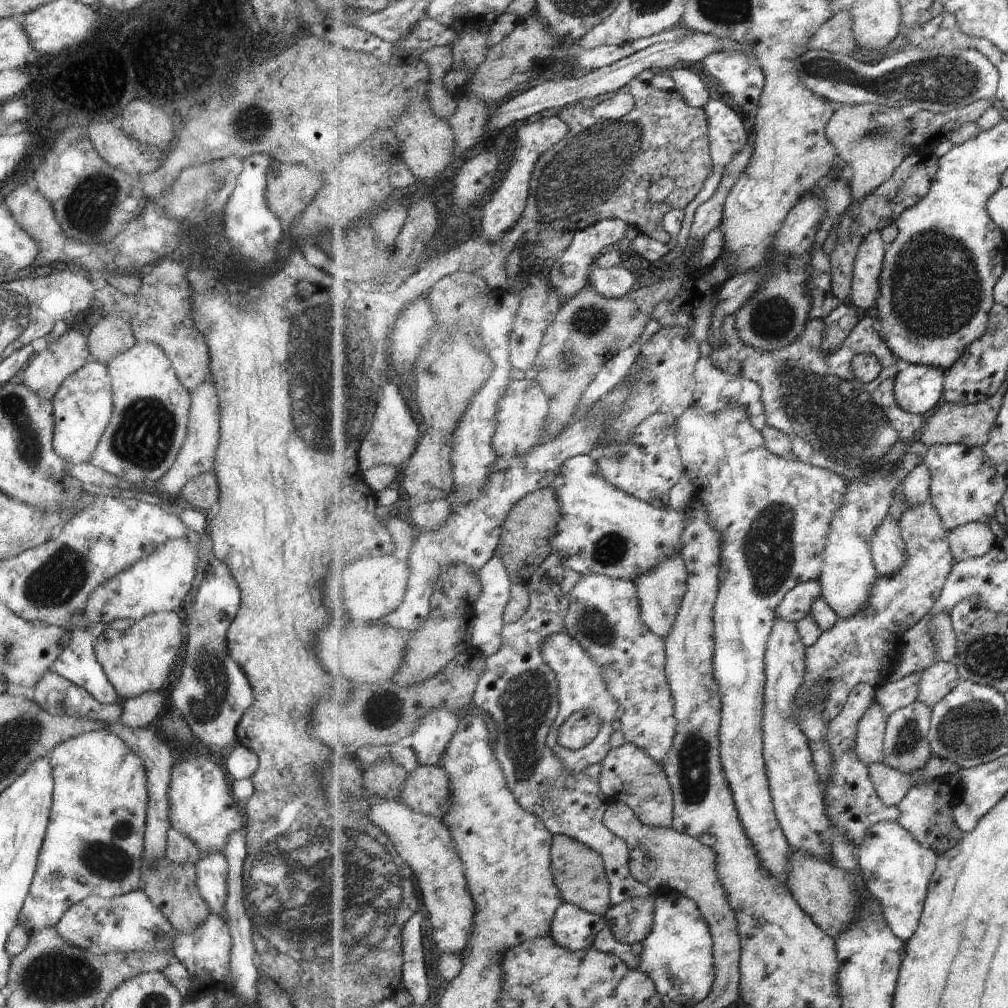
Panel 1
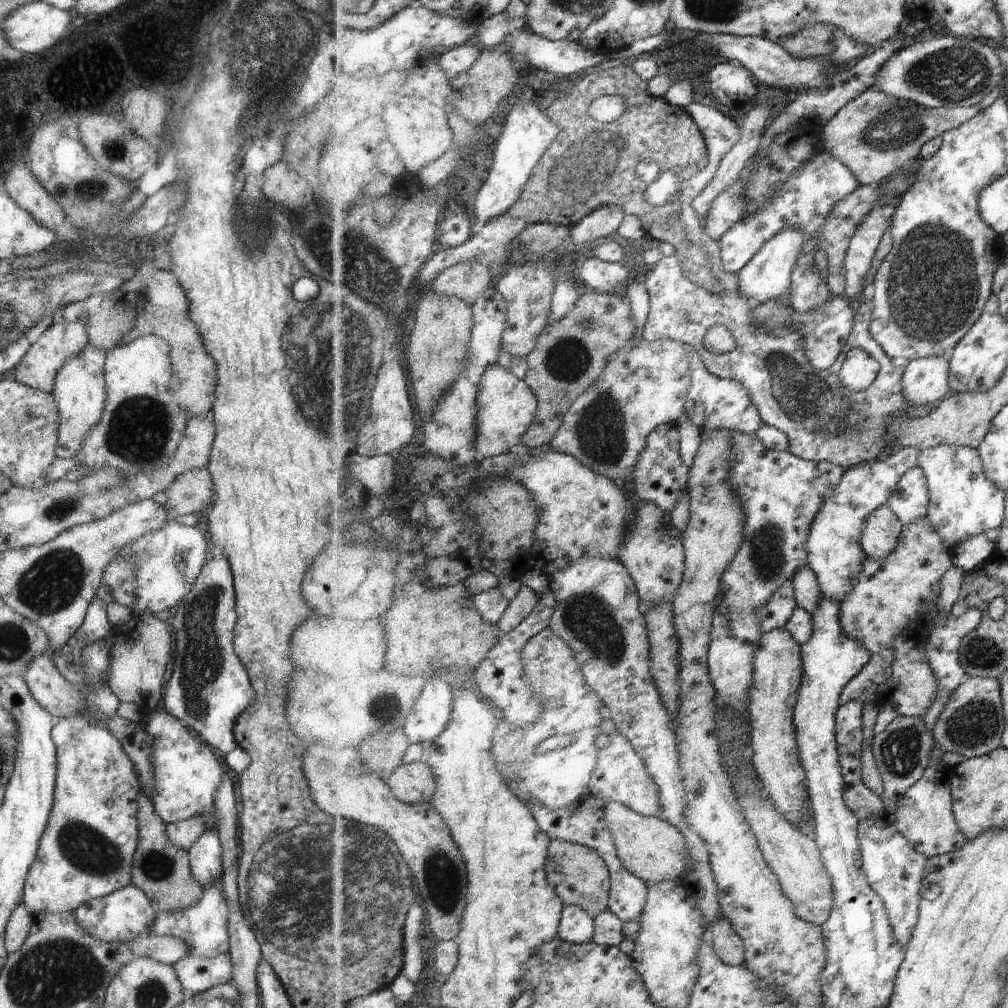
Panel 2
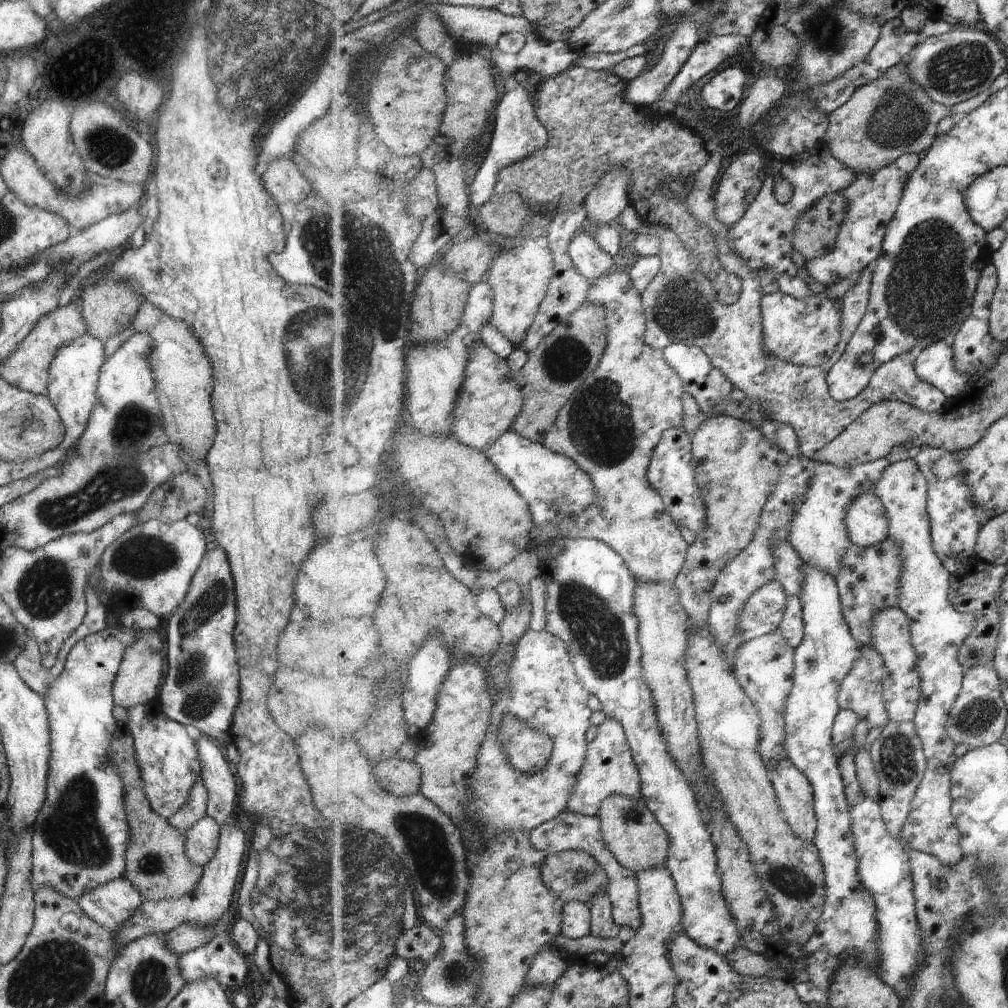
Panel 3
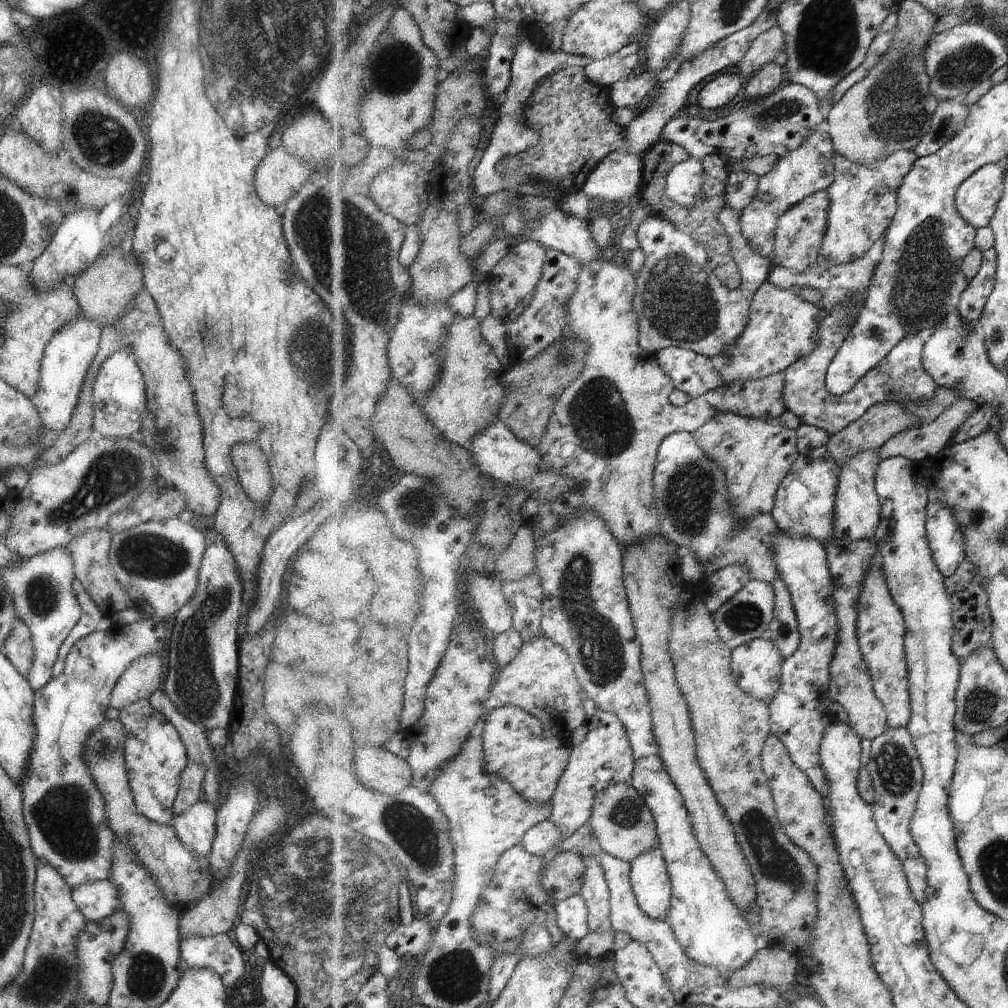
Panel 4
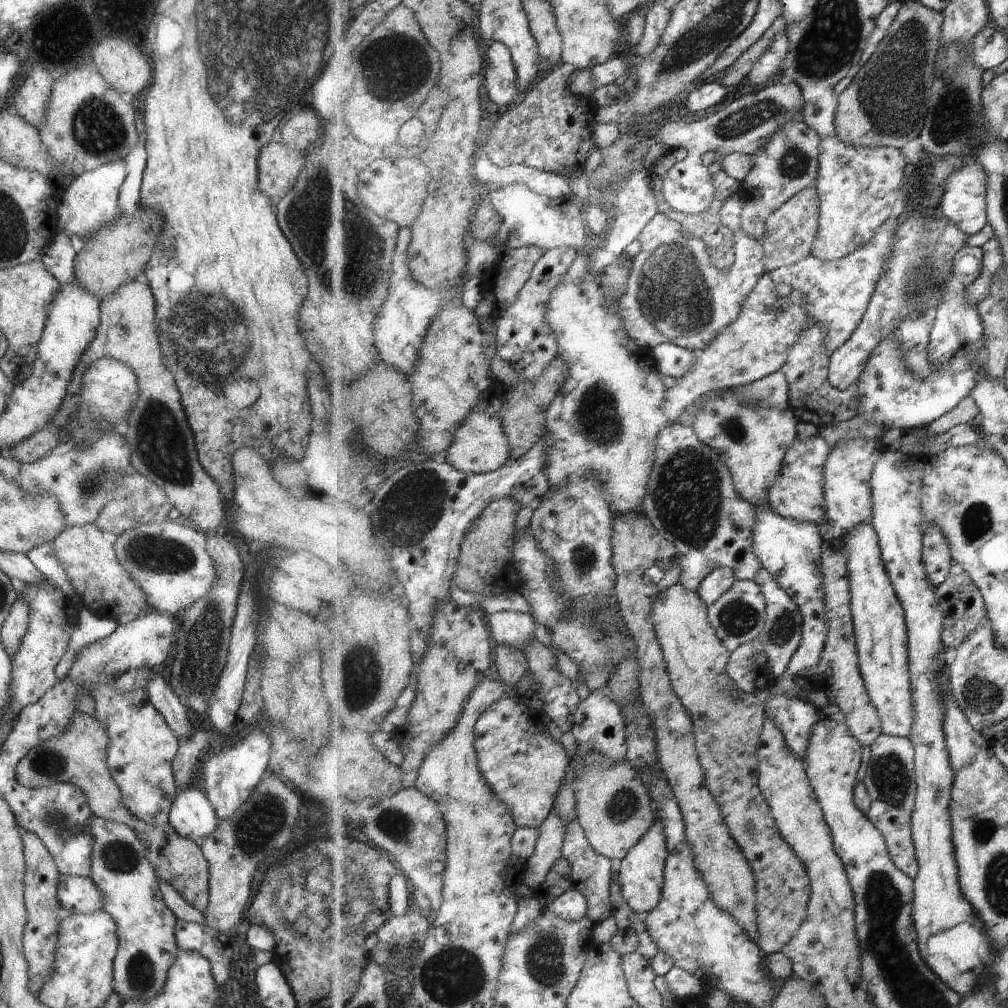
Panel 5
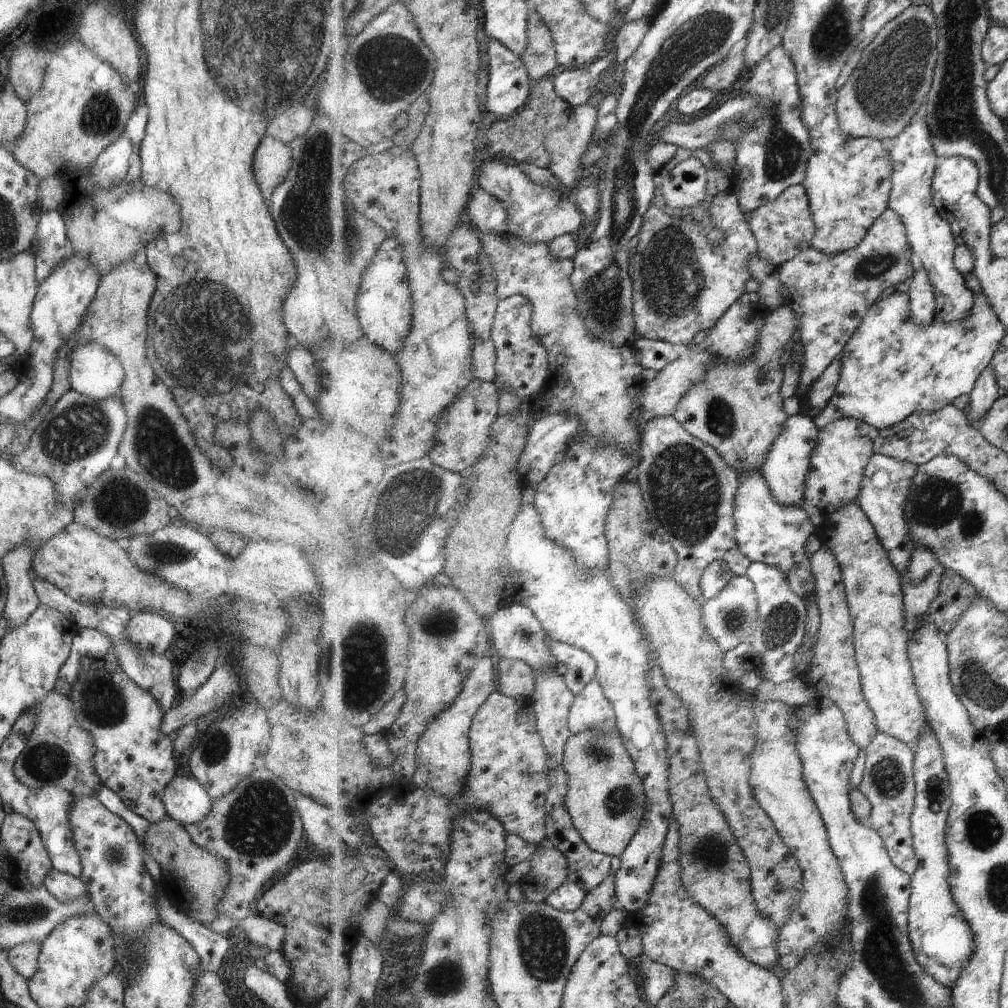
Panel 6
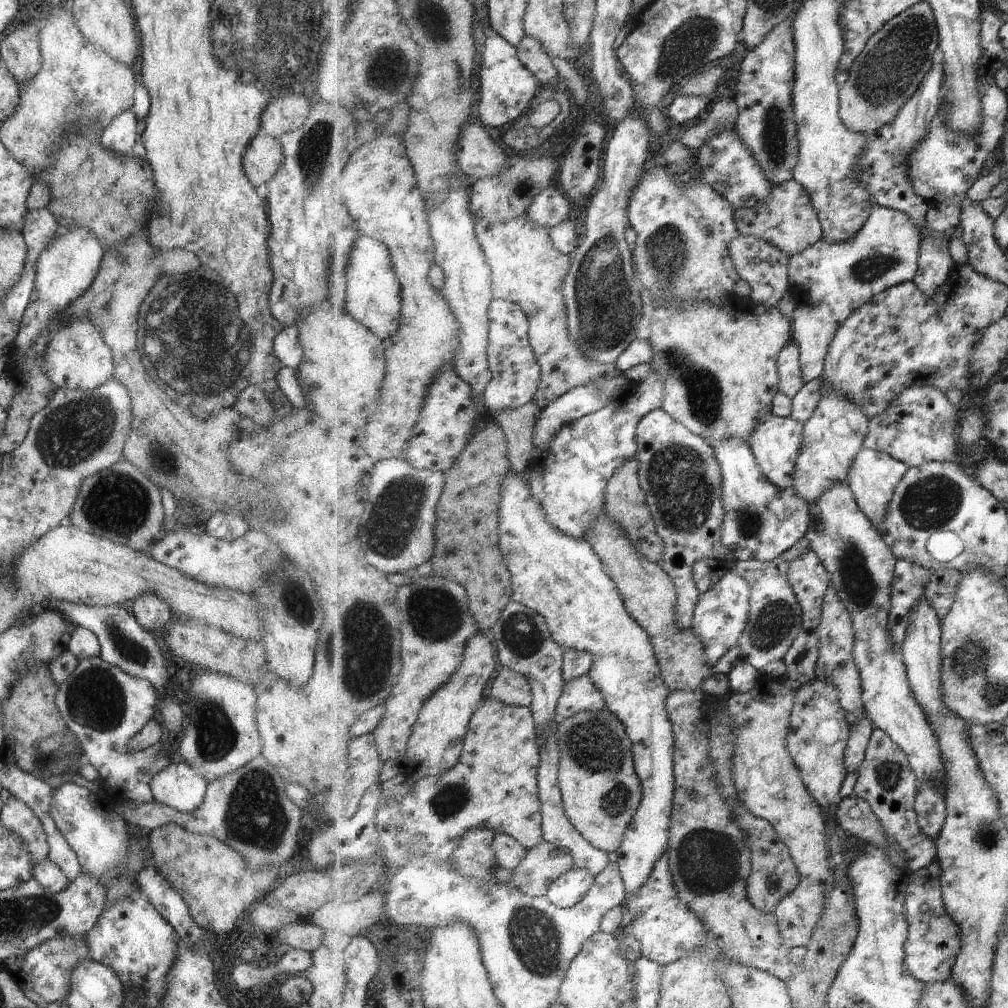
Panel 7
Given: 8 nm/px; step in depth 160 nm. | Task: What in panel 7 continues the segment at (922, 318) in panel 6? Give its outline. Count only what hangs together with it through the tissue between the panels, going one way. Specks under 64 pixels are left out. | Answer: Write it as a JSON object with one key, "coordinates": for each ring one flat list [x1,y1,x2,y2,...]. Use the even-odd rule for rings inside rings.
{"coordinates":[[955,203,933,204,927,213,925,236,923,236,918,262,919,272,913,280,927,299,936,298,936,292,941,286,946,286,950,272,956,267,949,244,952,237,957,235,956,229,959,228,959,222,961,222,959,216,961,216,961,205]]}

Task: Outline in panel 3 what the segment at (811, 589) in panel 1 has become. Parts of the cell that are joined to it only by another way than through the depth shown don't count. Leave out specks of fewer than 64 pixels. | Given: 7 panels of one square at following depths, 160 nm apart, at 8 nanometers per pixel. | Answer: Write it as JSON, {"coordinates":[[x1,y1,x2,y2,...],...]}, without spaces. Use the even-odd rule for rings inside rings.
{"coordinates":[[777,579,759,589,746,604,740,619,740,631,744,634,744,642,777,632,789,600,788,592]]}

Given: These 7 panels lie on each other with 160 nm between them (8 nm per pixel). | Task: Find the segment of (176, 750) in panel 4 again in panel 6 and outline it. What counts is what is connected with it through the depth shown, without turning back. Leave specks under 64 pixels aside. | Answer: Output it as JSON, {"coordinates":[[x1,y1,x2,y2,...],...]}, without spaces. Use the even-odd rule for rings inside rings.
{"coordinates":[[95,666,81,671,70,686,70,691,71,708,76,721,93,739,96,751,92,761,101,784,115,792,127,809,142,816,149,823,156,823,167,816,161,793,165,785,175,776,175,762,171,751,172,737,159,730,164,715,159,703,149,692,137,686,123,671,109,674]]}

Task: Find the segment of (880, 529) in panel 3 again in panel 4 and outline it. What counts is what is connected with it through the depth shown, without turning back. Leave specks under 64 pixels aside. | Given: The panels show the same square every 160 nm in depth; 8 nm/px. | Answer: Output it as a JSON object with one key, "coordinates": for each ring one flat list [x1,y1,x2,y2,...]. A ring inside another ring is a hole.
{"coordinates":[[865,451,849,459,841,468,840,485,836,495,834,538,844,541,872,539,882,520,882,500,876,490,876,473,882,462,877,451]]}

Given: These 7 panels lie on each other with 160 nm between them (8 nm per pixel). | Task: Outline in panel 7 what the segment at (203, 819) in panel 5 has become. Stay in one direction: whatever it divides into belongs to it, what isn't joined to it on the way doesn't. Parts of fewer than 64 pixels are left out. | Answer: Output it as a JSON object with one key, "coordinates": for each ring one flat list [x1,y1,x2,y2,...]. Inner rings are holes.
{"coordinates":[[185,762,169,763,151,778,150,791,155,801,182,813,201,804,206,782]]}

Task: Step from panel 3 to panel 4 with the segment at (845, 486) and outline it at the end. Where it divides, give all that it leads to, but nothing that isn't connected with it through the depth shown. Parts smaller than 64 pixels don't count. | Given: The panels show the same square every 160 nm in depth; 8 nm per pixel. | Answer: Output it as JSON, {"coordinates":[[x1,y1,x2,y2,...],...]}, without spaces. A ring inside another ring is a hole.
{"coordinates":[[961,399,948,406,932,423,923,424,890,438,881,450,882,460,893,457,907,457,920,463,933,463,934,458,949,444,955,431,969,418,980,405,971,399],[825,444,814,445,806,455,798,455,791,472,778,490,772,515,783,533,811,537,825,546,835,540,836,495,840,485,841,466,830,455]]}

